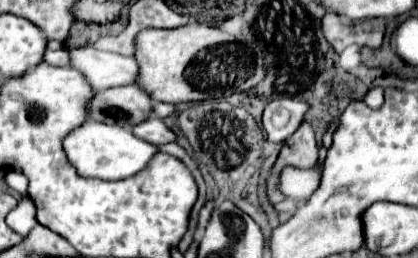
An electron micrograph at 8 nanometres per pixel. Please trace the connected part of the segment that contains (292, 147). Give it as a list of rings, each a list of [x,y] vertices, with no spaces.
[[[302,123],[292,137],[288,137],[284,149],[278,155],[276,165],[272,167],[270,175],[270,195],[278,195],[278,175],[284,167],[316,167],[318,165],[318,145],[314,137],[314,129],[310,123]]]

